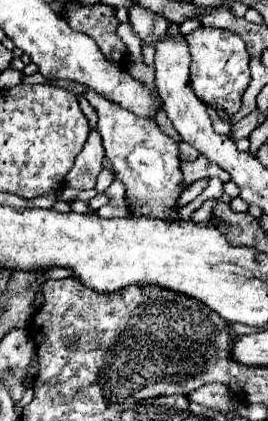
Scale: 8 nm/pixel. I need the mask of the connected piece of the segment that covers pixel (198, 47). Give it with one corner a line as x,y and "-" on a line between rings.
201,26
185,36
189,50
191,50
191,88
199,100
203,100
209,108
215,112
225,112
227,116
233,116
241,108
243,92
247,90
251,82
249,74
249,54
245,48
245,42
221,28
207,28

